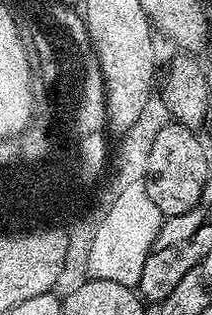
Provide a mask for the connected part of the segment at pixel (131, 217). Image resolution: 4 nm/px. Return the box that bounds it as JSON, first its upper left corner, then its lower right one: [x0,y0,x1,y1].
[87,182,164,288]

